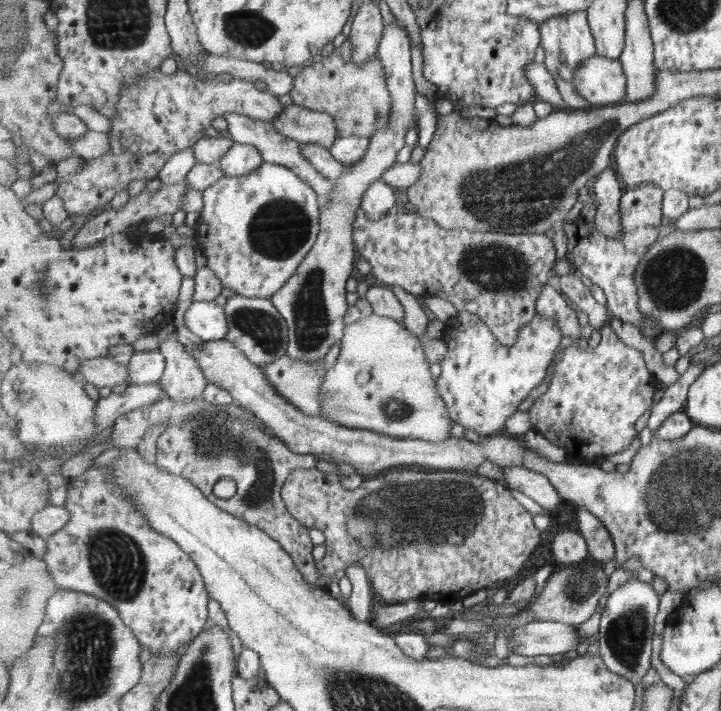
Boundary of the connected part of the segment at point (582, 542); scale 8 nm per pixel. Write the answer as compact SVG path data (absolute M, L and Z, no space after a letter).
M579 531L557 532L552 541L552 552L556 562L563 567L577 563L582 564L590 557L588 543Z

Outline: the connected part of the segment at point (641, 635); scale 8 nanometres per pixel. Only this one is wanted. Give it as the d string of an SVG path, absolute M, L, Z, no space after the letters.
M633 576L629 582L615 589L606 596L605 606L600 611L601 619L597 642L605 665L615 674L628 678L635 684L641 684L651 668L653 654L653 634L655 634L655 618L659 612L661 597L655 592L652 584L639 582Z

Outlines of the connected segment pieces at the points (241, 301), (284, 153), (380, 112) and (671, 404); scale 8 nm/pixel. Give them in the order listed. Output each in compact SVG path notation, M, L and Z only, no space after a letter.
M243 295L229 297L224 305L229 332L226 338L248 355L251 362L263 367L288 354L289 325L271 299L247 298Z
M227 113L223 115L223 118L228 120L228 131L234 142L256 146L257 150L261 151L265 162L280 164L281 166L288 167L290 170L295 171L301 179L305 180L305 182L309 183L309 185L317 191L321 203L325 203L330 199L332 192L336 189L335 183L333 180L327 179L323 174L317 172L317 168L315 168L313 163L304 155L302 143L281 134L271 121L253 119L236 113Z
M348 40L334 49L329 57L315 59L302 67L295 77L290 97L294 105L331 115L337 125L338 138L353 135L371 137L389 126L393 109L393 98L381 58L377 57L363 66L355 64L353 46Z
M703 362L689 366L675 383L666 387L663 396L655 403L645 419L648 428L654 433L654 436L656 430L659 430L665 424L665 421L670 416L673 416L673 413L685 411L691 385L704 370Z

